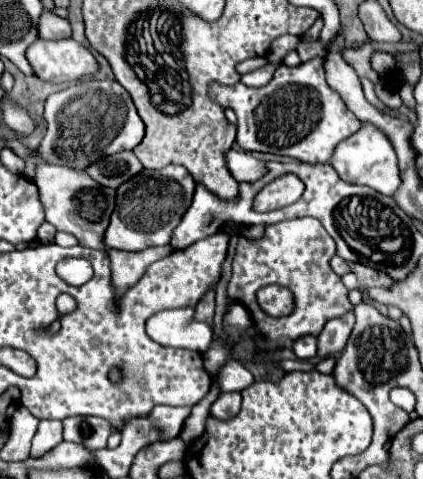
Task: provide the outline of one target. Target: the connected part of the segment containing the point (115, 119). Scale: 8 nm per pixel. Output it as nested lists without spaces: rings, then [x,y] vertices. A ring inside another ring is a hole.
[[[88,78],[52,94],[46,100],[44,118],[48,122],[48,132],[38,146],[36,156],[26,160],[26,176],[32,176],[38,160],[48,164],[66,164],[70,168],[82,170],[90,162],[96,162],[114,152],[132,150],[144,138],[144,122],[140,120],[132,98],[116,80]]]

